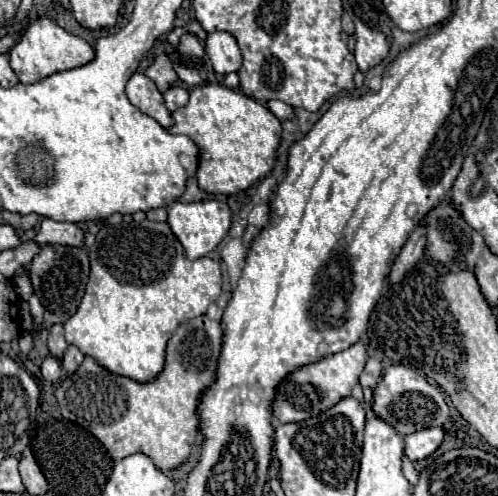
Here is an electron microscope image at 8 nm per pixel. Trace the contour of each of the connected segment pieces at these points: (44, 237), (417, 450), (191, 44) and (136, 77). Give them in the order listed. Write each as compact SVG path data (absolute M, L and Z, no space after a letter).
M44 219L34 241L38 245L50 243L50 245L82 247L84 245L84 233L74 223L60 223L60 221L54 221L54 219Z
M430 427L418 433L406 435L406 457L410 461L422 461L440 447L442 439L444 439L442 427Z
M184 33L184 35L180 37L180 53L188 53L188 55L194 55L194 57L202 57L202 55L204 55L204 47L202 47L202 43L198 41L196 35Z
M134 73L126 85L126 95L136 109L156 119L164 129L168 129L174 123L164 105L162 93L156 89L156 85L146 75Z

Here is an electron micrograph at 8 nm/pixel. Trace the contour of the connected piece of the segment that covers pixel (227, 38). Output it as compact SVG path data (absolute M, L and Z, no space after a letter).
M214 31L206 39L206 53L220 75L238 71L242 65L242 55L236 39L228 31Z

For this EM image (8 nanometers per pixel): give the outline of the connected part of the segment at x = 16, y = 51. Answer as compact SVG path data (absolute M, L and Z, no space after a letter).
M38 17L24 27L20 41L10 49L10 65L18 75L20 83L36 83L48 75L58 71L68 71L74 67L82 67L94 59L94 49L82 39L68 31L64 31L54 19Z

